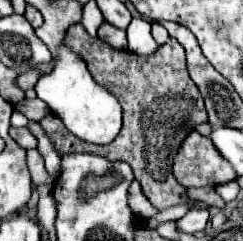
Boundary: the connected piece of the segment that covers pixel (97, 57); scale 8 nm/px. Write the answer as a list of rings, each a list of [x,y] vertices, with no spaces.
[[[80,23],[68,27],[64,43],[70,51],[80,55],[84,63],[88,63],[92,77],[122,101],[124,123],[112,143],[92,145],[82,143],[54,113],[50,113],[40,121],[40,125],[50,135],[58,153],[96,153],[110,161],[126,161],[132,167],[136,181],[144,187],[144,195],[148,195],[158,211],[182,203],[184,197],[190,201],[186,189],[176,183],[172,175],[172,161],[188,133],[192,133],[198,123],[206,123],[208,115],[202,95],[186,71],[184,47],[176,39],[170,39],[166,45],[158,47],[154,55],[138,57],[128,49],[114,49],[98,37],[90,37]]]

